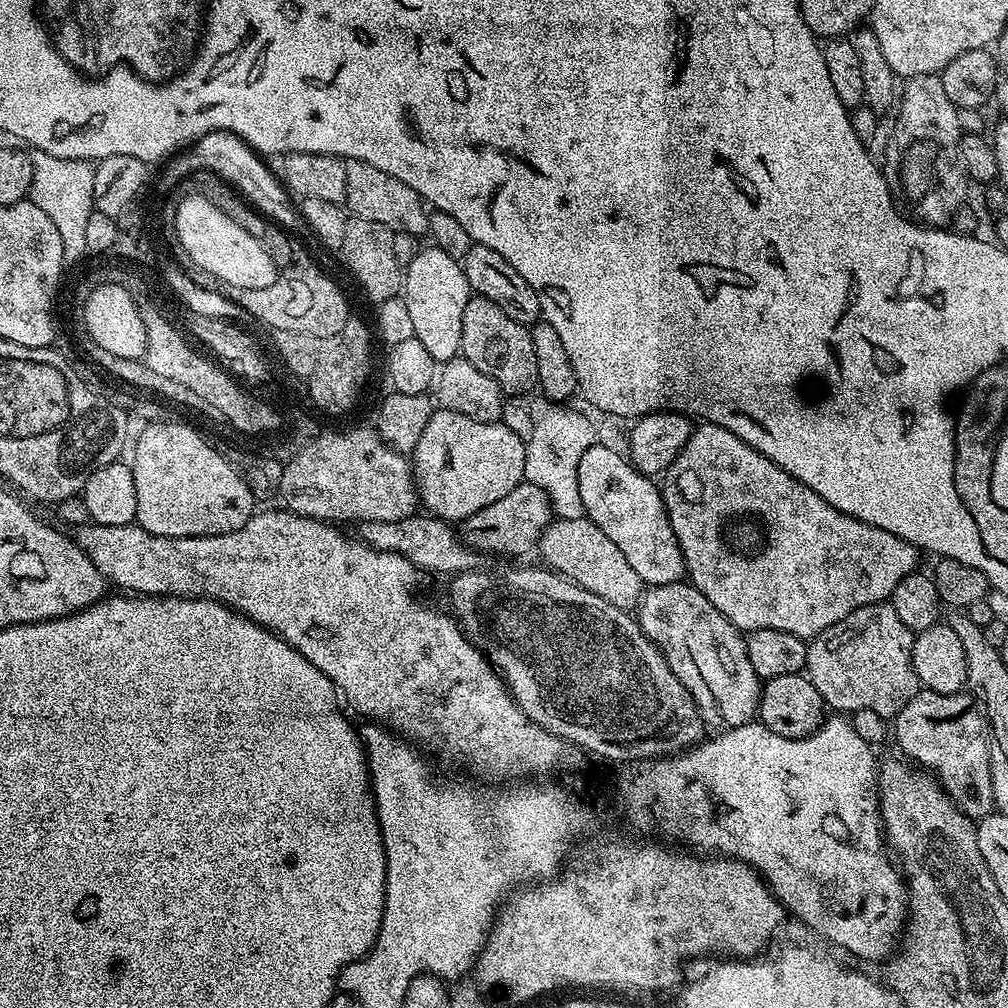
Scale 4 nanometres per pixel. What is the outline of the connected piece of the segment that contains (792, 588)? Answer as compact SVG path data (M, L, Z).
M707 422L693 427L692 436L686 442L684 449L674 458L674 462L668 467L667 472L662 476L662 491L664 494L664 505L666 514L670 518L670 526L674 526L674 534L678 538L678 546L682 550L684 559L684 570L687 579L701 592L710 598L710 602L721 614L727 618L735 628L743 630L745 633L754 630L769 628L770 630L786 630L786 634L801 636L806 642L811 641L813 636L822 634L831 624L837 624L842 618L846 618L854 610L858 610L867 604L882 604L891 597L892 591L910 573L917 571L916 564L922 559L921 553L910 542L882 530L878 526L870 526L826 502L810 486L798 482L782 466L770 462L758 450L754 450L742 438L730 434L717 424Z

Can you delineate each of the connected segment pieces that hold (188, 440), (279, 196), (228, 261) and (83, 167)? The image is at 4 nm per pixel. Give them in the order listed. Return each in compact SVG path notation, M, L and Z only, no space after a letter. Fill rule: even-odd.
M169 418L160 423L145 423L136 440L136 453L130 459L134 490L138 494L135 523L159 536L217 536L242 530L254 515L254 499L246 482L232 468L218 447L211 448L188 424L175 424Z
M208 132L191 146L173 155L163 165L164 173L158 176L160 185L167 185L175 189L181 180L188 177L189 172L213 172L224 179L227 184L234 182L234 189L256 209L262 216L280 218L276 216L294 216L297 205L287 188L284 187L279 175L272 172L263 164L261 153L248 145L247 140L232 132Z
M184 194L179 197L176 205L175 243L186 250L186 254L190 254L190 258L194 258L194 262L206 270L206 274L214 274L214 278L222 278L222 282L230 282L246 290L262 290L262 286L270 286L270 282L274 282L278 275L275 262L270 254L266 254L258 238L246 234L238 222L226 218L226 214L222 214L222 210L218 210L218 206L214 206L214 202L205 196Z
M33 151L32 157L32 191L30 199L50 217L50 222L58 229L62 238L65 261L85 259L86 256L86 222L94 210L95 167L87 160L58 158L54 154Z

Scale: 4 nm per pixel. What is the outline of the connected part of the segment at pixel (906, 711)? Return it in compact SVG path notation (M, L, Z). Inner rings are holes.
M927 690L917 692L914 698L910 698L910 702L906 702L906 706L902 706L902 710L894 718L894 740L895 736L897 746L905 752L901 753L913 765L934 774L940 781L940 787L966 815L979 818L993 812L991 762L986 721L980 705L967 691L954 694L938 694Z

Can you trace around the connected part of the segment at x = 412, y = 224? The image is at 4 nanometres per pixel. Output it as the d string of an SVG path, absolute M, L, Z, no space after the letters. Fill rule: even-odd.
M349 160L345 163L344 170L346 172L344 204L355 219L378 222L394 234L401 232L421 238L429 235L429 209L420 199L420 195L410 190L410 186L406 186L406 182L398 182L398 178L386 174L386 170L378 170L378 166L370 166L370 162Z

